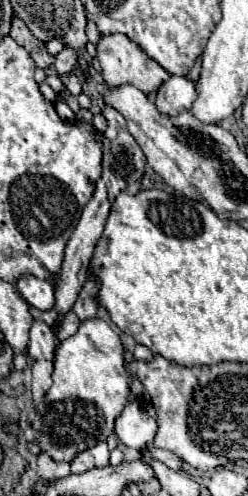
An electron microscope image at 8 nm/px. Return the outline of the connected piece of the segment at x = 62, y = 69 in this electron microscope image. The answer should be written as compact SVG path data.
M65 47L61 53L55 57L55 69L59 75L67 75L77 63L77 51L73 47Z

